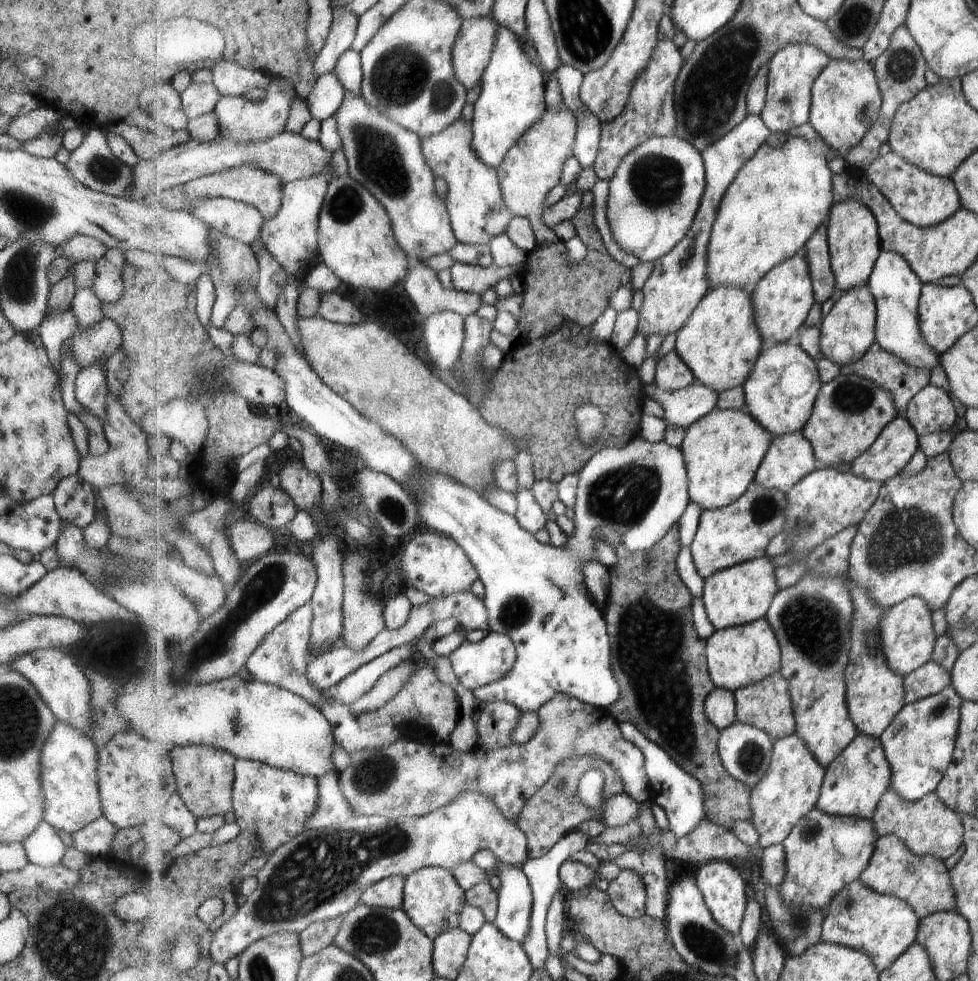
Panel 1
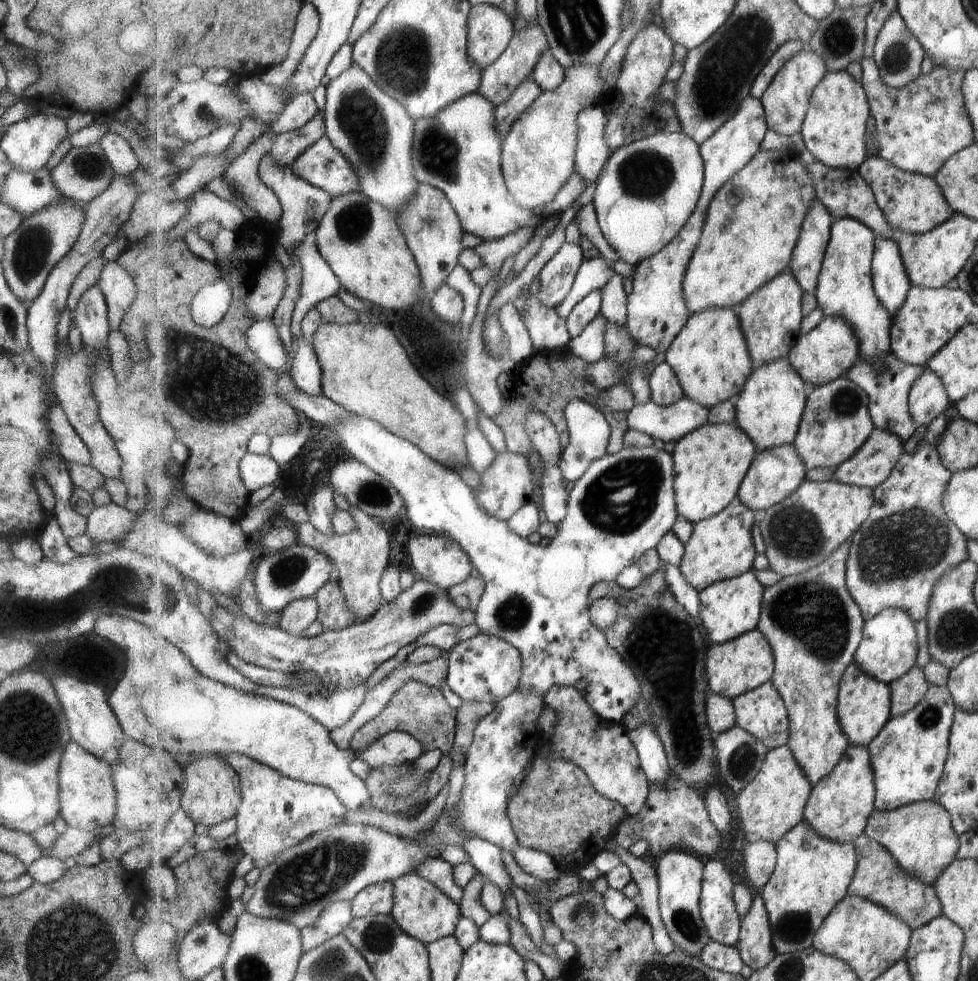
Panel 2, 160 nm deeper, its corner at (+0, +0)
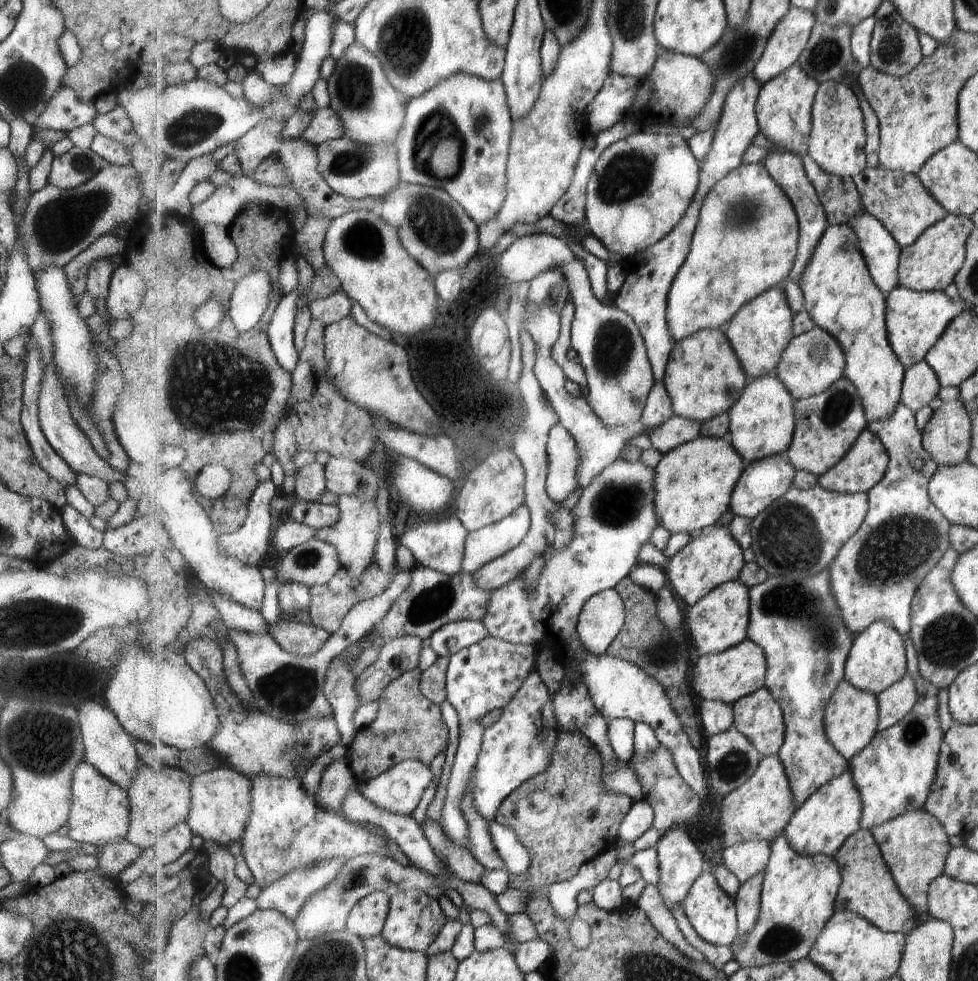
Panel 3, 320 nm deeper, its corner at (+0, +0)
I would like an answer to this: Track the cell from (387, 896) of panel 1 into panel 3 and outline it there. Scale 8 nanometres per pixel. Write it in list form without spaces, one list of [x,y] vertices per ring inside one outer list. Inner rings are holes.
[[[379,891],[360,900],[349,915],[347,930],[362,939],[381,935],[390,913],[390,897]]]

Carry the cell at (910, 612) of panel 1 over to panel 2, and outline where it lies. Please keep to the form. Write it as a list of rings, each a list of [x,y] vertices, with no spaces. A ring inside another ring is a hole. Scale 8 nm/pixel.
[[[885,609],[875,618],[866,621],[864,637],[854,660],[860,669],[880,683],[891,685],[915,667],[917,660],[917,630],[915,620],[901,609]]]

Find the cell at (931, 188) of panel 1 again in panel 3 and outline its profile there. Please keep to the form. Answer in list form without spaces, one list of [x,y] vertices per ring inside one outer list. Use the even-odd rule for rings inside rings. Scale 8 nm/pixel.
[[[867,167],[853,180],[861,195],[864,210],[875,215],[887,227],[902,250],[916,244],[925,230],[941,222],[947,214],[942,203],[923,186],[916,174]]]

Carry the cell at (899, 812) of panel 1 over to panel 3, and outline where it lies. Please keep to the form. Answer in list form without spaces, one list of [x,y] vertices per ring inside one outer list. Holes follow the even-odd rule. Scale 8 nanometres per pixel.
[[[927,810],[906,812],[870,830],[882,850],[885,862],[901,894],[916,912],[919,924],[931,920],[928,894],[934,880],[942,876],[950,846],[939,819]]]

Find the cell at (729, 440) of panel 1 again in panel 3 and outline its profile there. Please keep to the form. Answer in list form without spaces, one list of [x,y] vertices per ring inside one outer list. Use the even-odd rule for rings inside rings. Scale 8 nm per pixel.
[[[699,437],[669,451],[654,467],[654,509],[660,524],[671,536],[713,528],[731,510],[732,494],[746,467],[746,460],[726,439]]]

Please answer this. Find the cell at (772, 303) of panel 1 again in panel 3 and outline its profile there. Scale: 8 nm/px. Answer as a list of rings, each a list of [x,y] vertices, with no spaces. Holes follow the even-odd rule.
[[[779,286],[748,302],[723,328],[750,380],[777,372],[779,361],[794,337],[794,318],[795,313]]]

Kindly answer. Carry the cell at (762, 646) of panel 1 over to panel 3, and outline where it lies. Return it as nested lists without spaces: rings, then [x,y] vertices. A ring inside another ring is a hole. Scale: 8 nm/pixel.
[[[751,639],[722,653],[698,658],[692,674],[692,692],[700,701],[723,701],[734,704],[765,687],[767,657],[763,649]]]

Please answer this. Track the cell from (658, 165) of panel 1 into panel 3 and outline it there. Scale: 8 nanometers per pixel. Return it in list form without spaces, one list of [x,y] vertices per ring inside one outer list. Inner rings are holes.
[[[637,133],[623,140],[613,143],[607,150],[602,152],[595,170],[591,175],[588,184],[588,197],[586,200],[586,222],[590,228],[590,234],[597,237],[611,252],[616,252],[624,258],[631,258],[634,254],[640,253],[643,249],[654,245],[657,241],[665,238],[678,224],[679,221],[686,215],[687,209],[694,200],[695,193],[698,189],[702,166],[697,160],[697,157],[691,152],[691,147],[688,141],[688,133],[673,133],[670,135]]]

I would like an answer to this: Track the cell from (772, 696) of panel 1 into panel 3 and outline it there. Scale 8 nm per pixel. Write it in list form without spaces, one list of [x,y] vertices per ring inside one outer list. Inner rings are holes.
[[[763,687],[733,705],[734,727],[751,739],[762,758],[778,756],[786,737],[786,722],[774,694]]]

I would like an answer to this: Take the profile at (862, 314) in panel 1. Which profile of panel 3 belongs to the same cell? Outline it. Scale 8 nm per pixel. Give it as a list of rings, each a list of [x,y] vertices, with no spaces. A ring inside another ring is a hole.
[[[816,326],[813,330],[791,339],[782,360],[779,361],[776,374],[798,401],[830,389],[839,379],[844,378],[845,369],[846,354],[841,343],[829,331]]]

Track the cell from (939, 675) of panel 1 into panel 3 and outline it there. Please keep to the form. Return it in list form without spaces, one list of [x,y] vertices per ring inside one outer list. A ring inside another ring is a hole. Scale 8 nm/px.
[[[908,674],[878,695],[878,732],[887,730],[904,719],[914,709],[917,699],[918,690]]]

